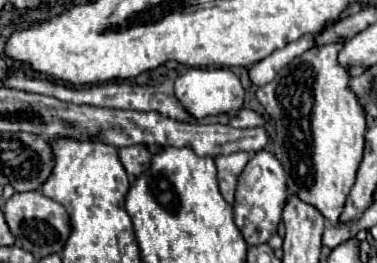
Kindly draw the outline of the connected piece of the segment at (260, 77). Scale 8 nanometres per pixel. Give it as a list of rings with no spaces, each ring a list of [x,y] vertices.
[[[302,36],[298,42],[290,42],[282,50],[276,50],[268,58],[256,62],[248,70],[248,76],[250,76],[252,84],[264,86],[264,84],[272,82],[274,76],[280,72],[280,68],[284,68],[288,62],[292,62],[296,56],[300,56],[302,52],[306,52],[312,46],[312,40],[314,40],[314,36]]]

